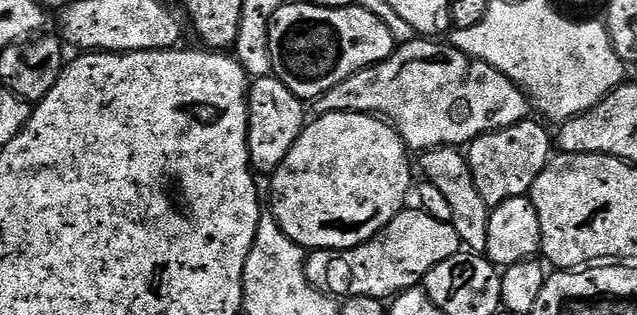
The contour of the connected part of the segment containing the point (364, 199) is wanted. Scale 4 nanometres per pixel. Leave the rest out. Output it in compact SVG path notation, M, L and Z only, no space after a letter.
M369 112L315 115L269 177L274 191L272 215L282 227L282 233L303 250L360 246L388 226L397 212L403 211L410 192L410 159L411 153L397 127L380 116Z

